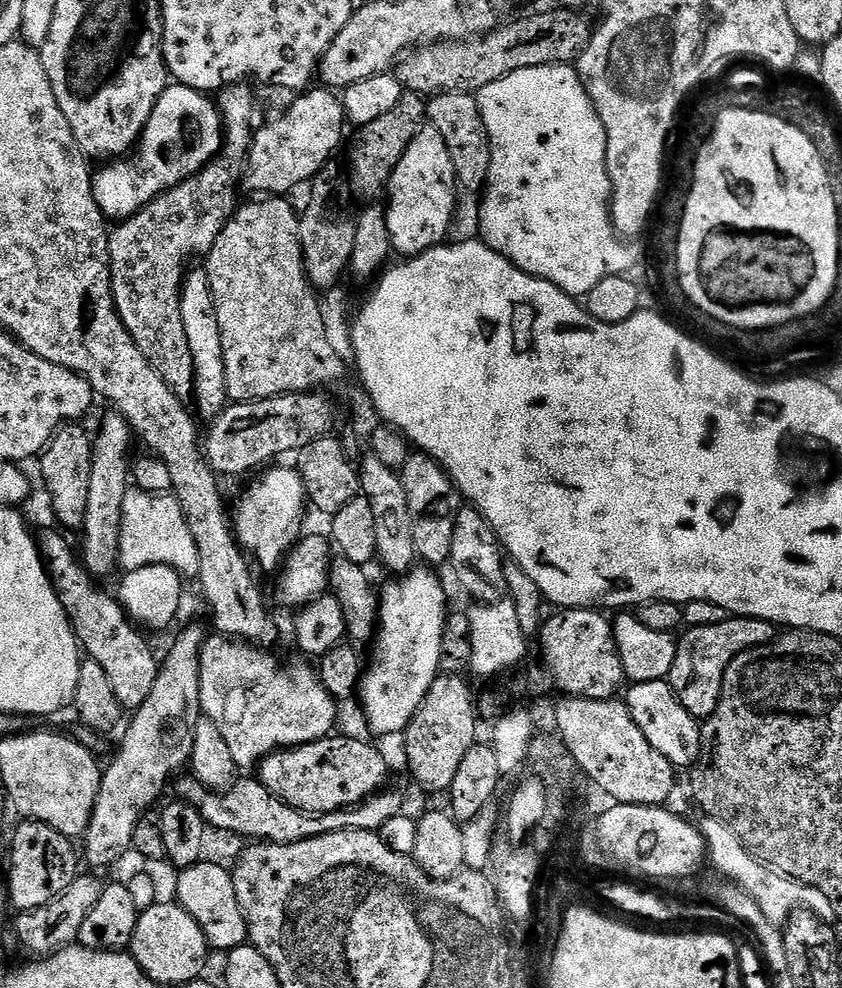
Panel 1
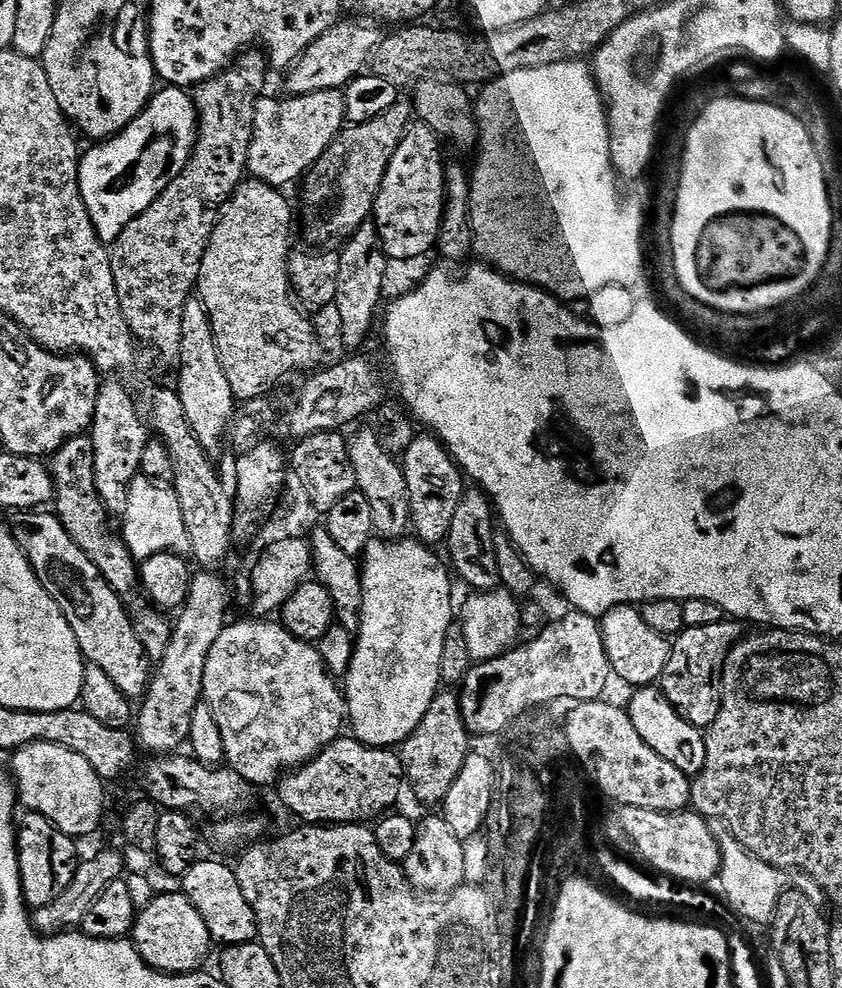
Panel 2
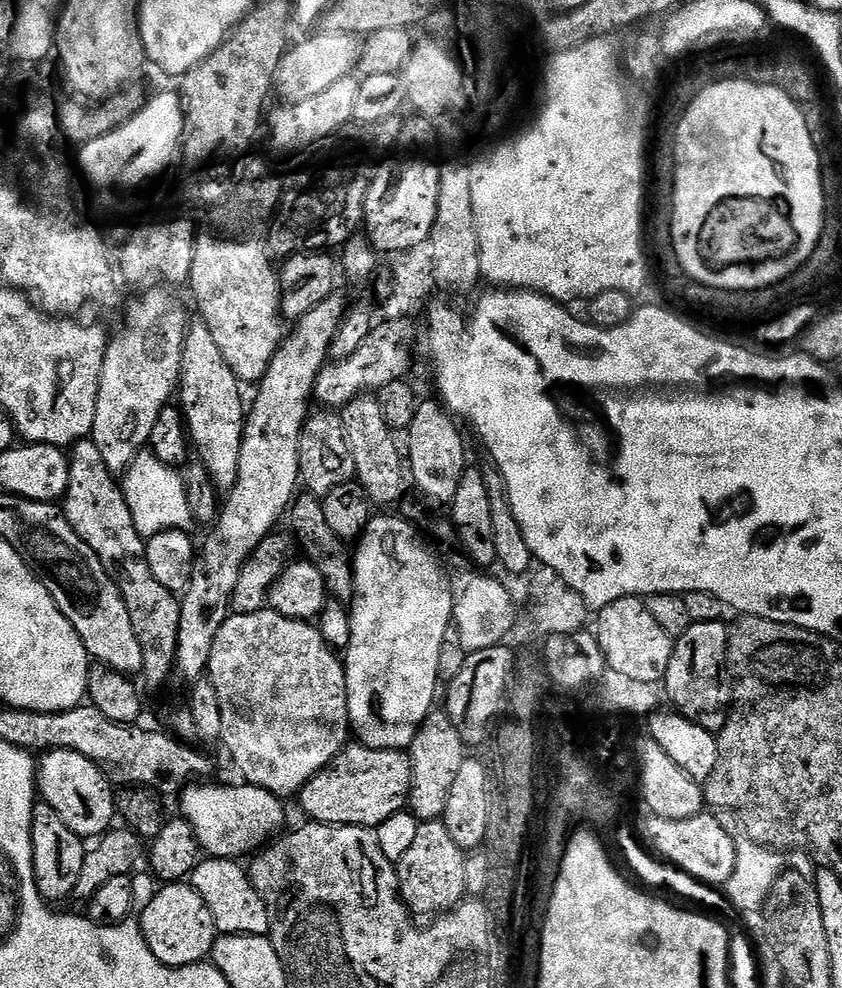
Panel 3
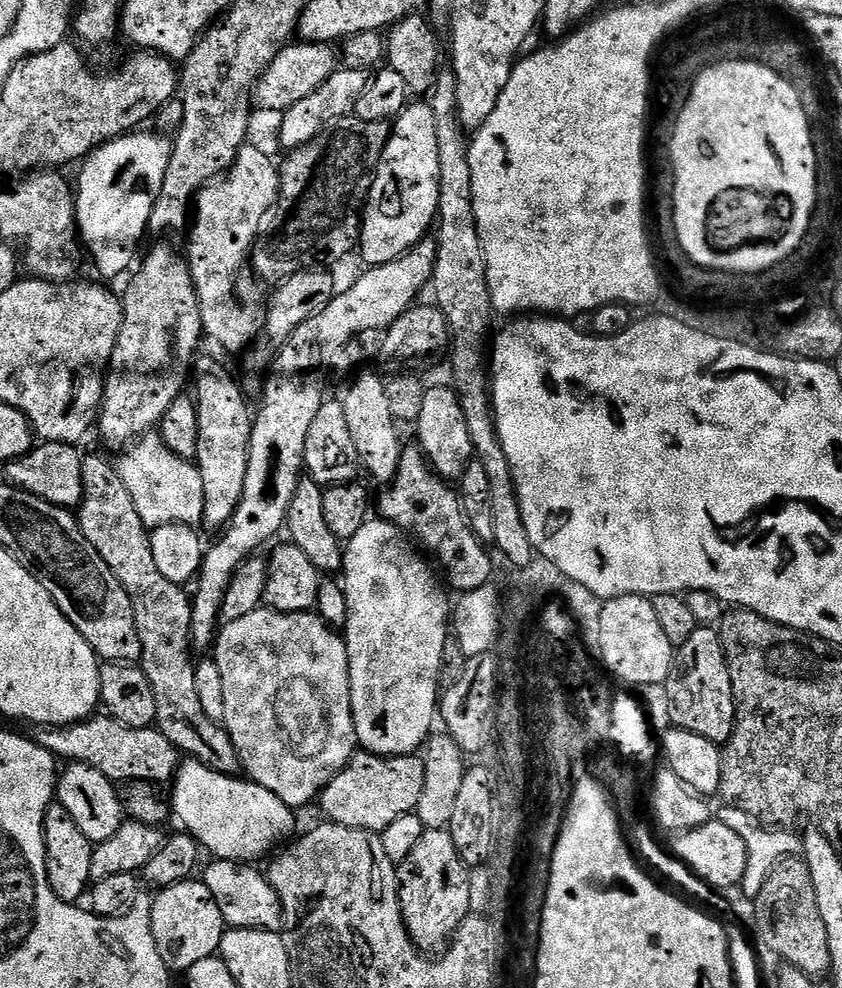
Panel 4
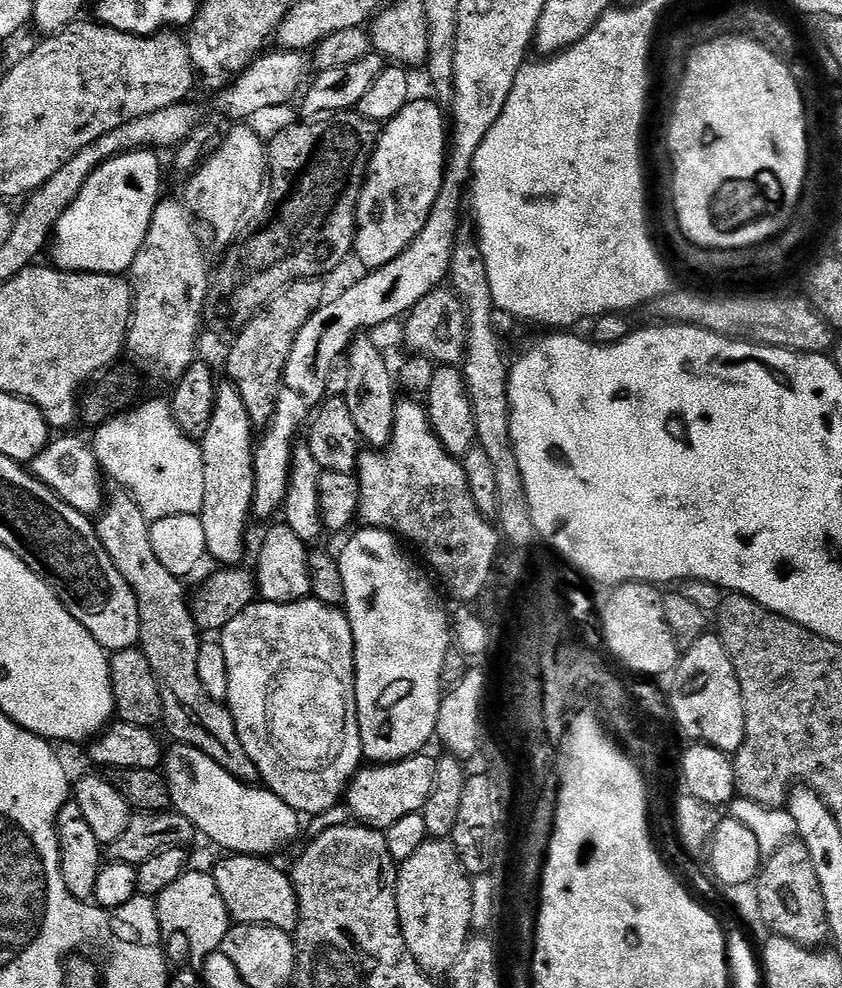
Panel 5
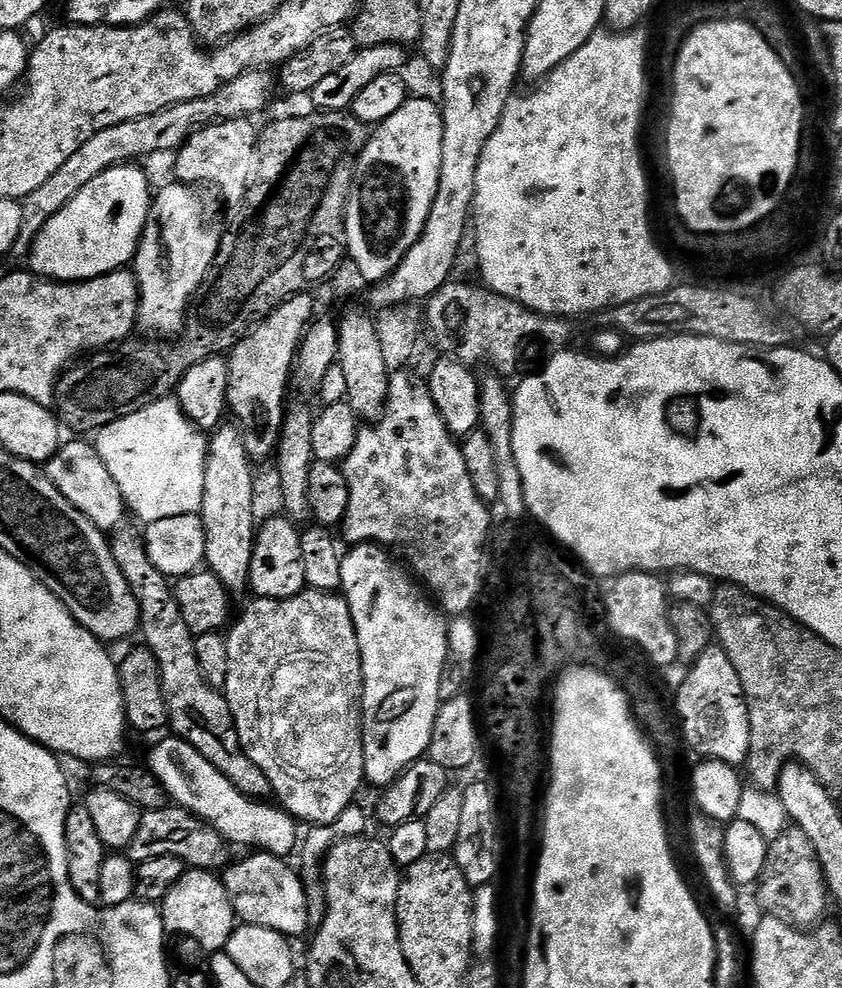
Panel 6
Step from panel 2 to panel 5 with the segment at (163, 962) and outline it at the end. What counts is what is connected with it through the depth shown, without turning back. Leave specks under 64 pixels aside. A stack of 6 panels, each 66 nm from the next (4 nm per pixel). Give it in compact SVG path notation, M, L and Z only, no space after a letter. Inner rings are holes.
M189 870L174 882L174 886L166 886L162 894L155 897L156 917L160 923L161 941L167 942L184 956L189 952L192 956L208 958L211 952L221 951L224 939L230 927L230 917L226 910L226 902L222 902L222 894L218 894L218 886L207 871Z

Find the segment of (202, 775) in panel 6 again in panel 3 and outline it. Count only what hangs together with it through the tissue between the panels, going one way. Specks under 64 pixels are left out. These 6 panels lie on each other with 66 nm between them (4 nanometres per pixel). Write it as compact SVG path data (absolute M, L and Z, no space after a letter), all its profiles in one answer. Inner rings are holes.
M196 782L185 788L178 803L184 811L181 812L183 819L194 826L200 847L209 857L222 860L251 857L281 831L279 828L284 824L285 804L281 797L247 782L240 782L237 788L208 783L212 782Z

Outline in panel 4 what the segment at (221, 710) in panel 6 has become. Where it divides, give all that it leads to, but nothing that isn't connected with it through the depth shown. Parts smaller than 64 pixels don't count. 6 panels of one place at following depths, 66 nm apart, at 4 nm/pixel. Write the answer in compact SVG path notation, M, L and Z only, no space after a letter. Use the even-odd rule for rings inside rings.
M85 455L82 459L82 490L84 496L78 505L78 519L82 534L86 538L86 542L90 542L90 546L94 546L94 550L98 550L102 562L106 562L106 566L110 566L114 578L118 578L118 582L124 587L132 603L136 633L142 642L139 663L154 690L155 727L159 728L162 734L166 734L166 738L170 738L170 742L179 748L181 753L192 758L205 756L207 763L216 771L235 773L238 761L234 742L228 736L223 723L206 718L206 712L202 710L202 702L198 702L198 690L194 686L197 661L192 660L192 655L194 655L192 602L189 593L187 591L184 593L185 589L181 585L170 582L170 578L162 578L162 573L154 563L149 529L144 527L142 518L138 518L134 498L130 498L130 490L126 490L126 482L122 482L120 473L113 463L111 465L104 456Z

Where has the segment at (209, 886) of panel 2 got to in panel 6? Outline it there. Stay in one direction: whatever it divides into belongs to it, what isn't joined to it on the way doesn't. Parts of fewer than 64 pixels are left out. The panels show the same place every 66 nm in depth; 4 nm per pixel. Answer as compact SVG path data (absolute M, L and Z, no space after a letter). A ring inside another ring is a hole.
M260 850L255 854L248 854L245 860L229 863L223 869L222 881L224 890L232 909L236 911L236 919L240 924L266 926L270 930L278 930L289 938L307 933L309 889L302 879L301 873L288 865L287 859L271 856L269 852Z

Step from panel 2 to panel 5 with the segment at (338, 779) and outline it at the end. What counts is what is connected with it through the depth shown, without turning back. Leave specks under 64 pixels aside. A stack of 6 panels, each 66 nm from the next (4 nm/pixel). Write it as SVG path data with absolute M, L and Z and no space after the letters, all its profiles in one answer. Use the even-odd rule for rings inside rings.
M428 754L408 756L405 760L395 760L380 767L364 766L348 784L346 808L351 815L353 812L360 819L357 821L361 825L387 830L407 815L423 813L435 781L436 760L428 757Z

